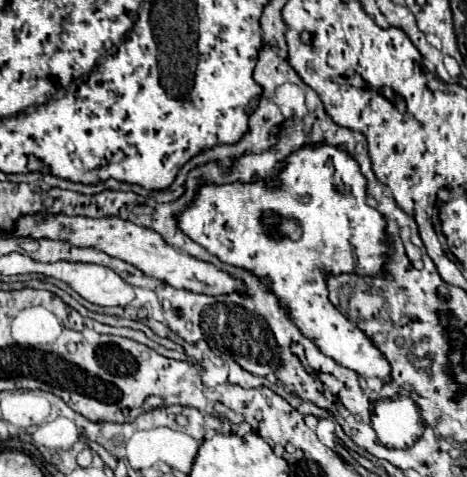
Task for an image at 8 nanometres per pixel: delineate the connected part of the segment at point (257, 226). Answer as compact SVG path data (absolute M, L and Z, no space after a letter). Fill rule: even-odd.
M328 143L302 145L300 149L292 151L286 157L284 167L278 169L274 181L276 181L274 187L270 187L260 177L254 177L250 183L226 183L226 185L204 183L200 185L200 191L194 197L194 201L188 207L184 207L180 213L176 213L176 223L180 225L180 231L184 235L200 243L220 261L230 263L234 267L248 269L254 275L258 275L262 281L270 283L276 297L290 309L290 319L298 325L298 329L304 335L316 339L324 355L356 371L364 379L378 377L382 383L390 383L392 367L388 365L388 361L384 361L384 355L380 353L380 349L372 345L372 339L364 331L360 331L354 323L348 323L348 319L336 307L332 307L332 303L328 301L328 289L326 289L326 279L330 275L356 273L356 275L384 277L384 265L388 263L390 243L386 233L386 217L378 209L366 203L368 181L360 173L358 163L354 161L354 157L348 155L348 151ZM302 197L308 197L308 203L302 203ZM266 211L274 211L278 217L298 219L302 227L302 237L280 239L276 237L276 233L270 233L260 219Z

